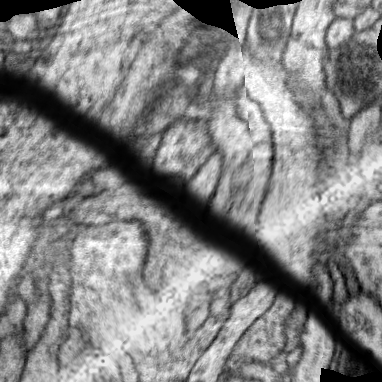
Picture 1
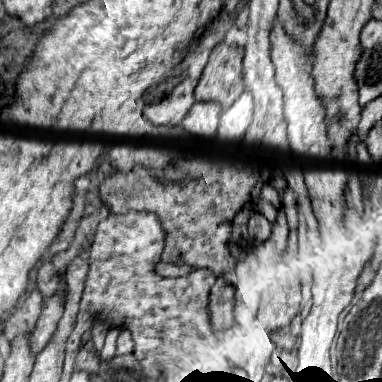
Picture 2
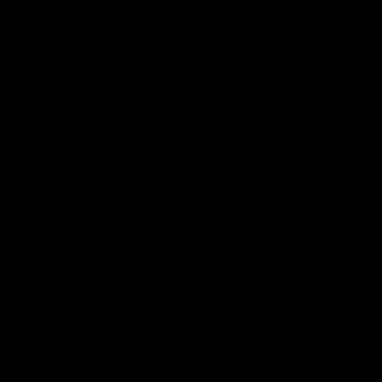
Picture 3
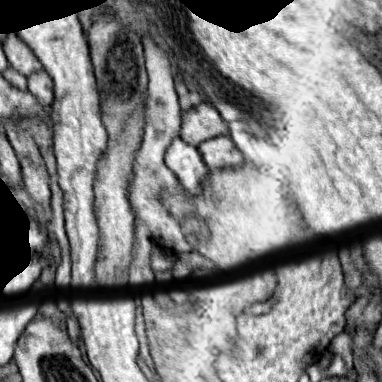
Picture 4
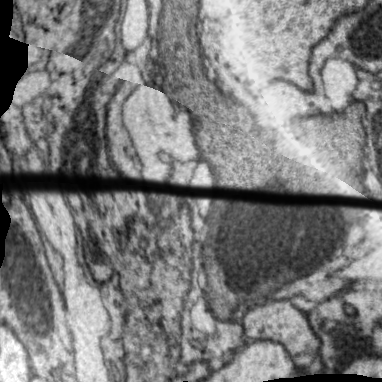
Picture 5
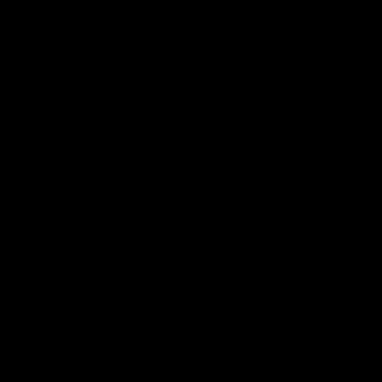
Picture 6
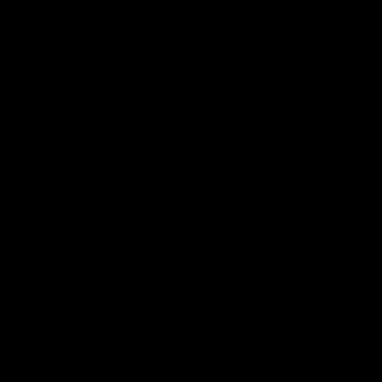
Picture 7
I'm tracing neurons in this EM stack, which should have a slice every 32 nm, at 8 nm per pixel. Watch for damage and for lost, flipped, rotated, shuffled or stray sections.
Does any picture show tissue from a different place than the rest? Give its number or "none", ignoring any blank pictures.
5

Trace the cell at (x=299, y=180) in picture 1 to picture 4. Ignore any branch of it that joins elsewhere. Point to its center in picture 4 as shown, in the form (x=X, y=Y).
(x=114, y=215)

